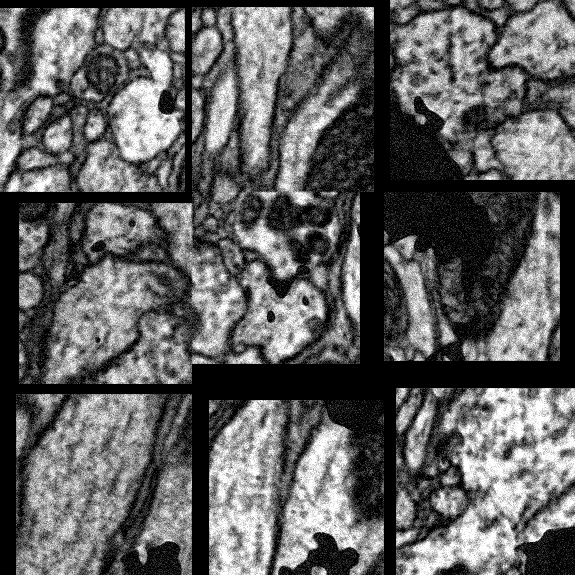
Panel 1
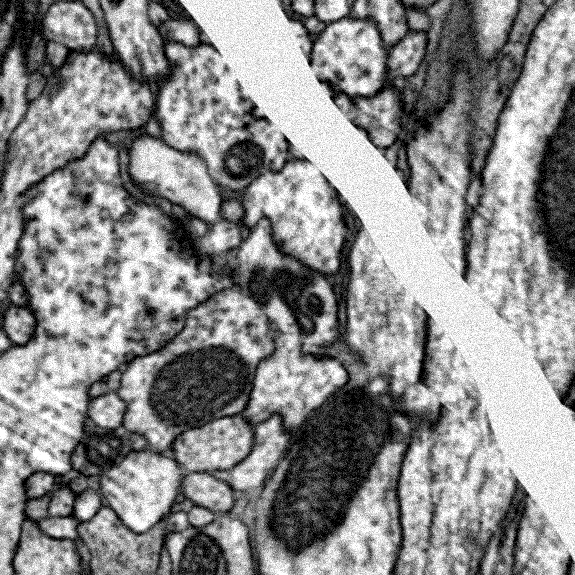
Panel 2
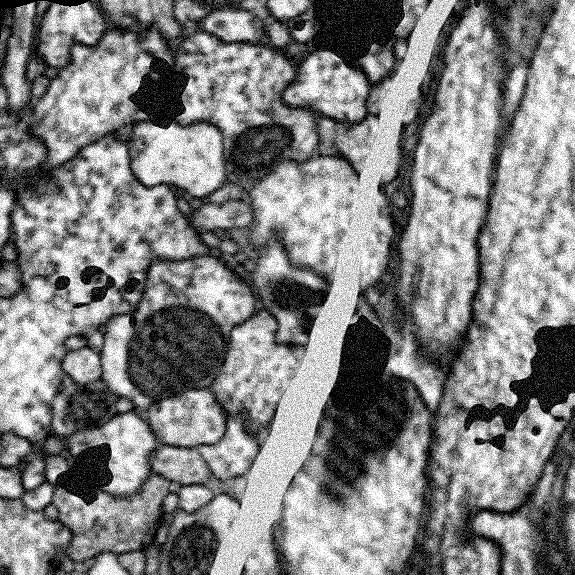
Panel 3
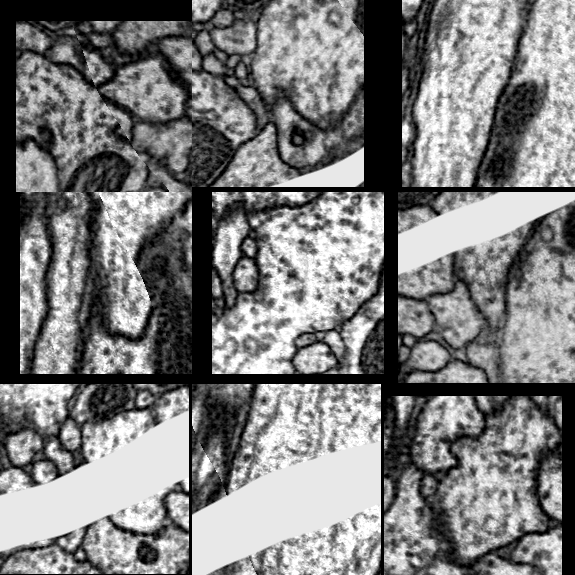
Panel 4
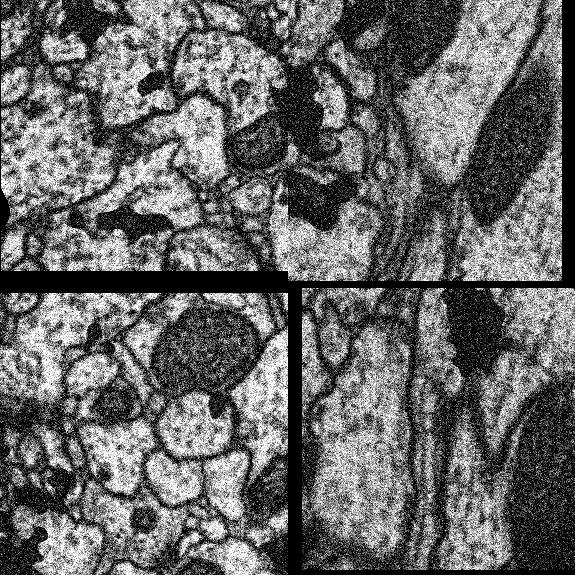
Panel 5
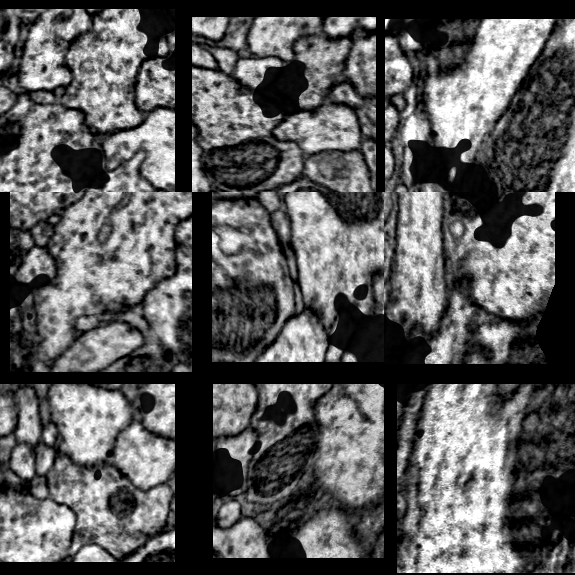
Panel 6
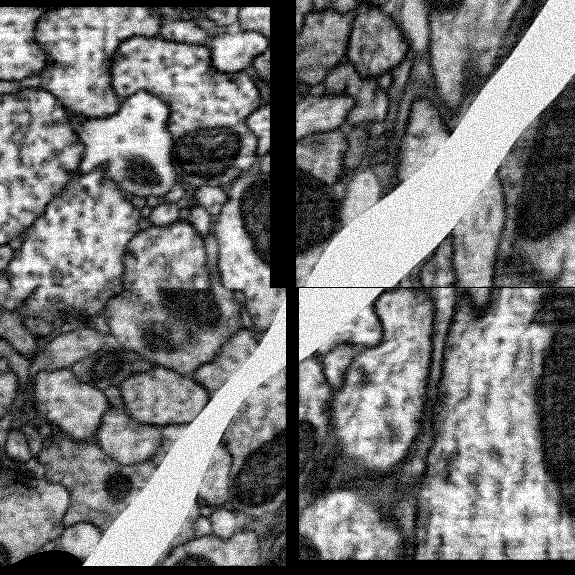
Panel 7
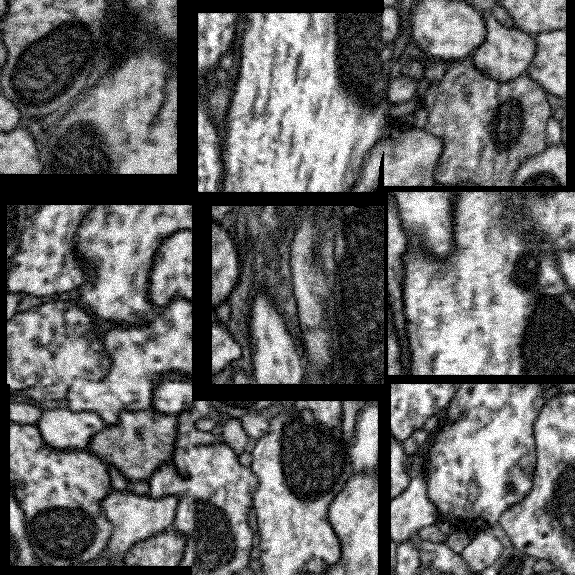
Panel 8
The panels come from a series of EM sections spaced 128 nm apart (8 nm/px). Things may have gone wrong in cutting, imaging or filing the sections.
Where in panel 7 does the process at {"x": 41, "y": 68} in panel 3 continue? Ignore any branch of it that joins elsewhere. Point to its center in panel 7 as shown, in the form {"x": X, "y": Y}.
{"x": 2, "y": 163}

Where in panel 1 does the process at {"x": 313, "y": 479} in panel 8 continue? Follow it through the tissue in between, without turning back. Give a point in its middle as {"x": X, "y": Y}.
{"x": 536, "y": 152}

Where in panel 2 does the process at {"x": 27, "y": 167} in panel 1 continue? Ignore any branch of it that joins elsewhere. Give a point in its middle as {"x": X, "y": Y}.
{"x": 57, "y": 528}

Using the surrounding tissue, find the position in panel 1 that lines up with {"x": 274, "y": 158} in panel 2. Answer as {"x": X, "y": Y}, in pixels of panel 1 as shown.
{"x": 503, "y": 119}

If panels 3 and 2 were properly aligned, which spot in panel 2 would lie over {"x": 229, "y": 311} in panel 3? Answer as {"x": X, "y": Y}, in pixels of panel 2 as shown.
{"x": 257, "y": 337}

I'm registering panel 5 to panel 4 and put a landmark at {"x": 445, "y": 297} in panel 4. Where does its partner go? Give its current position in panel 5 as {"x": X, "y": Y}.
{"x": 230, "y": 462}

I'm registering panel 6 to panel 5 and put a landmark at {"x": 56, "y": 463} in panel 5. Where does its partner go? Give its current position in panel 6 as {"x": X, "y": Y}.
{"x": 29, "y": 440}

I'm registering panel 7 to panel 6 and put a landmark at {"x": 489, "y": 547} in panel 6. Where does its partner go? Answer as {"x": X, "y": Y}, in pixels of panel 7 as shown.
{"x": 513, "y": 541}

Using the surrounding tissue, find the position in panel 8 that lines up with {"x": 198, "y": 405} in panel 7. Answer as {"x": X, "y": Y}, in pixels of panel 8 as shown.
{"x": 2, "y": 8}

